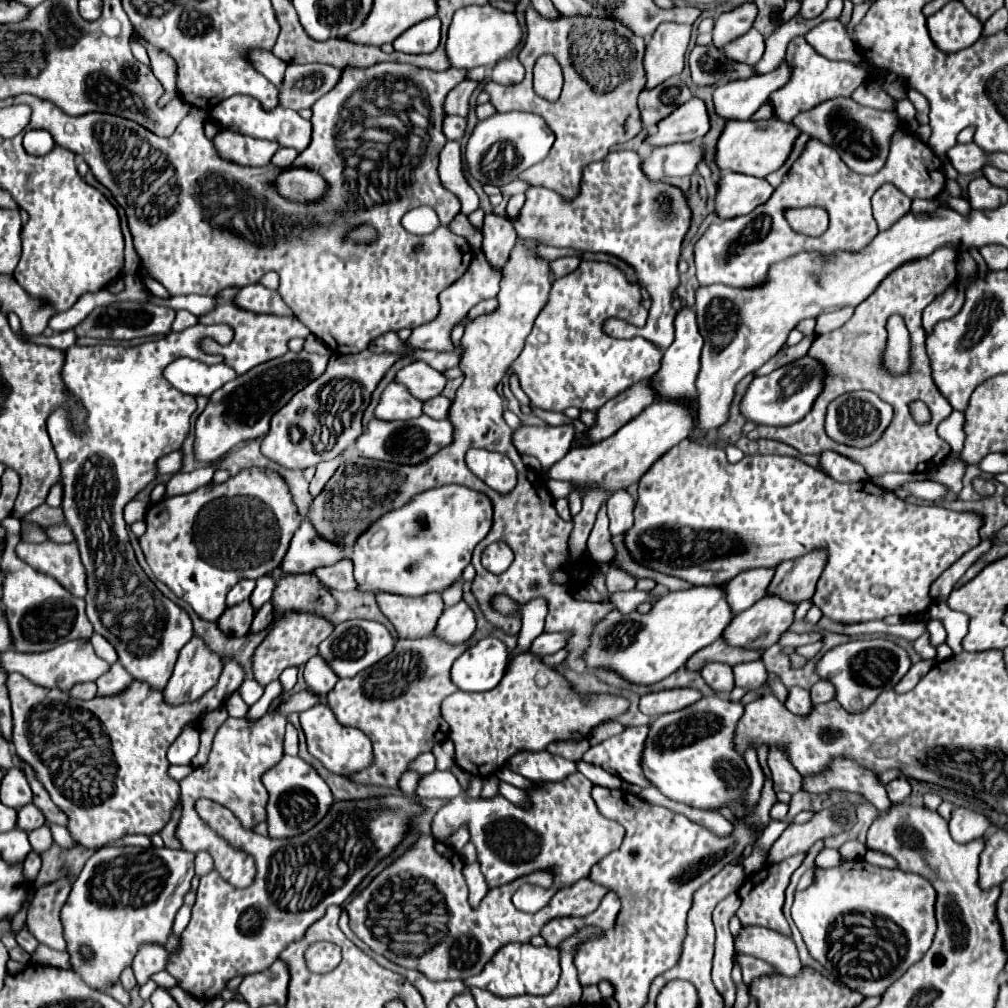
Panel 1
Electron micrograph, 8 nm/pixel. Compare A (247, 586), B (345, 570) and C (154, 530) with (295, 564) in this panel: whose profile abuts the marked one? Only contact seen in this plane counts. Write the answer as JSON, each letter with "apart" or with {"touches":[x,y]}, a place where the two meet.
{"A":"apart","B":{"touches":[328,565]},"C":{"touches":[290,541]}}

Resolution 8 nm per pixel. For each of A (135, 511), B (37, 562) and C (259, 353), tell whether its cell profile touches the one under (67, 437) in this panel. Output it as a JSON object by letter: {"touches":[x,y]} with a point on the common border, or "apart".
{"A":{"touches":[123,512]},"B":{"touches":[82,566]},"C":{"touches":[225,323]}}

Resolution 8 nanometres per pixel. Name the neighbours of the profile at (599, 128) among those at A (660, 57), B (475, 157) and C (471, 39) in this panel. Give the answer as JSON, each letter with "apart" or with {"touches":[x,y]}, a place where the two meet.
{"A":{"touches":[643,66]},"B":{"touches":[544,122]},"C":{"touches":[522,41]}}

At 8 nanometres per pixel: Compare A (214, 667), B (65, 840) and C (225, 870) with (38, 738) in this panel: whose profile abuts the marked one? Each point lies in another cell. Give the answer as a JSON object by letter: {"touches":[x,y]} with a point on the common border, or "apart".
{"A":{"touches":[199,696]},"B":{"touches":[71,835]},"C":{"touches":[179,791]}}

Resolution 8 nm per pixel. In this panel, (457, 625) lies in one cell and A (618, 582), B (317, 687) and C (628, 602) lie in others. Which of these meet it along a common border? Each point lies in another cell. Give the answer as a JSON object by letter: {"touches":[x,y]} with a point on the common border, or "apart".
{"A":"apart","B":"apart","C":"apart"}

